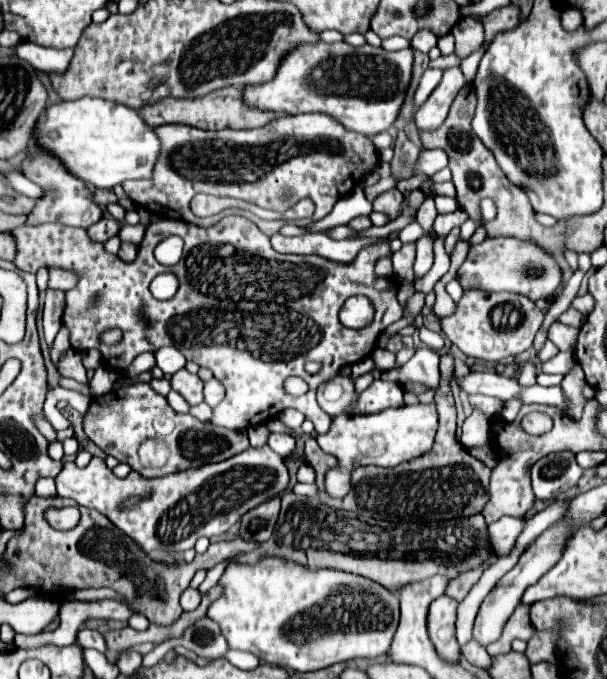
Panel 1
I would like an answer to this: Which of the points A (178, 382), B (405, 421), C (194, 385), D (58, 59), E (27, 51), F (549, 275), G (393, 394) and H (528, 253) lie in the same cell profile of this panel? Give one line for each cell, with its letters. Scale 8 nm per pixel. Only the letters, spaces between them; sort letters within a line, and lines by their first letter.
A C
B
D E
F H
G

